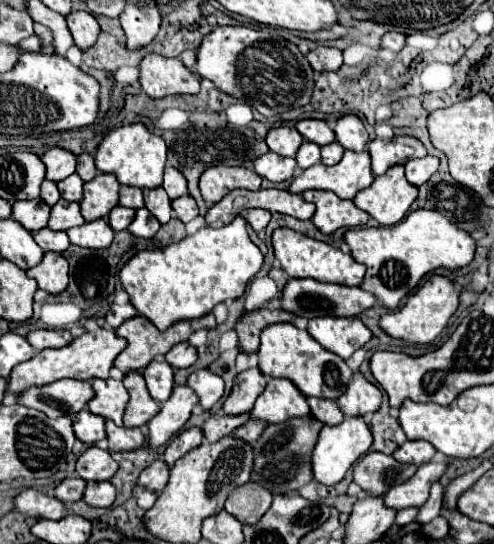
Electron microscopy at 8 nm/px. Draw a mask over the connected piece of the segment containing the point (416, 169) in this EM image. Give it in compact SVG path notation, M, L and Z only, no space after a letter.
M426 155L422 159L410 159L410 163L406 163L406 179L412 185L420 187L432 177L434 171L438 171L438 167L440 167L440 159L432 155Z

